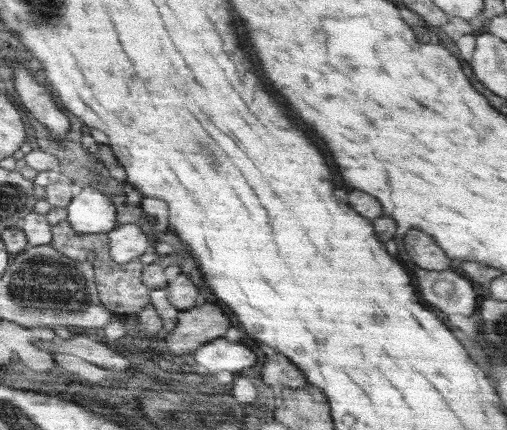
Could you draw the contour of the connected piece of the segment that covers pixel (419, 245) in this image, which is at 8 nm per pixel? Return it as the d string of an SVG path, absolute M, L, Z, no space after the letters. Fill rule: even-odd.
M409 230L405 236L405 250L409 258L425 270L443 271L451 266L451 260L443 254L443 250L421 230Z

